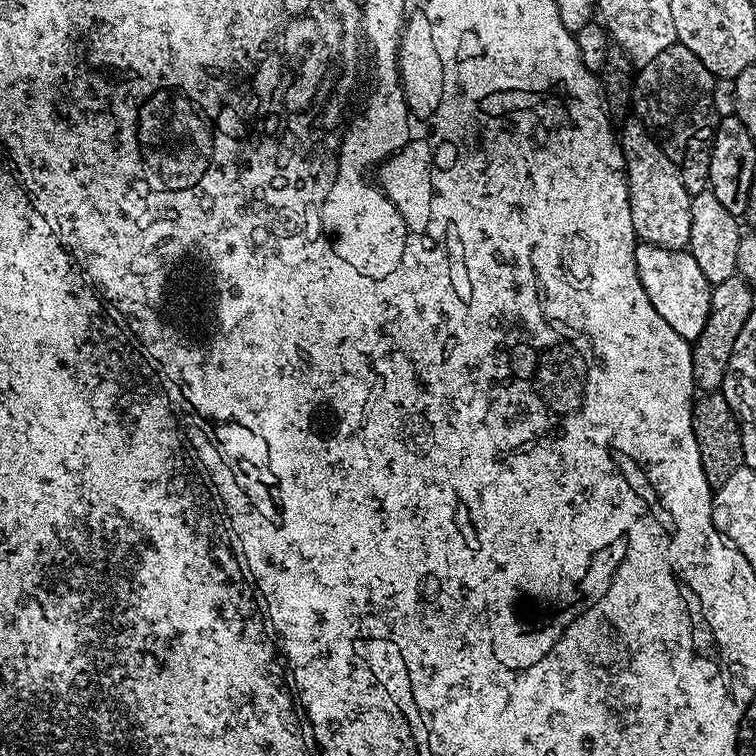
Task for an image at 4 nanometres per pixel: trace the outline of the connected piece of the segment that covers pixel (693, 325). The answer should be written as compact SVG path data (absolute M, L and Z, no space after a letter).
M637 243L634 250L634 266L638 270L638 282L642 282L642 290L646 290L646 298L650 298L650 306L662 314L662 319L683 340L696 340L702 334L702 326L706 326L706 318L710 314L710 298L712 285L706 274L702 274L698 262L694 262L692 253L678 248L663 248L653 244Z

